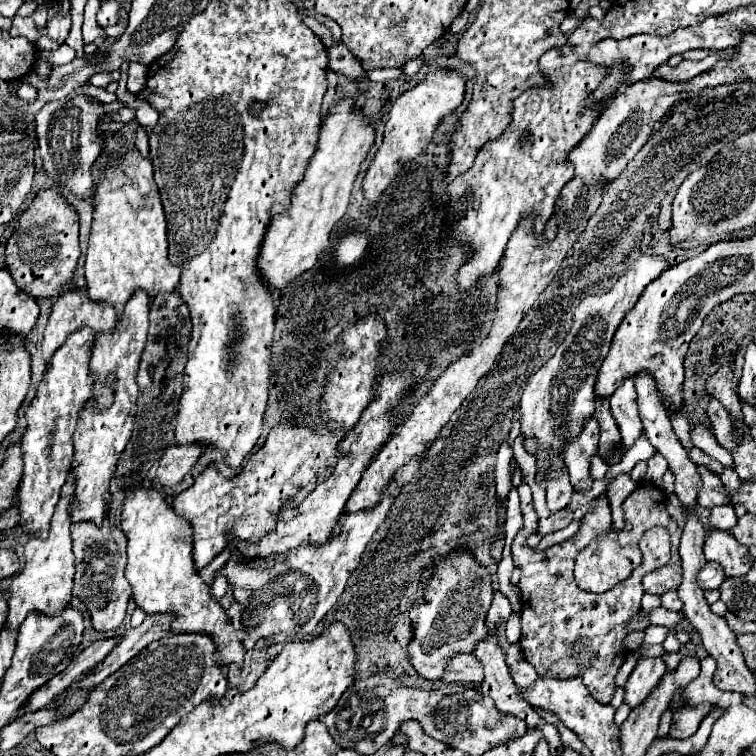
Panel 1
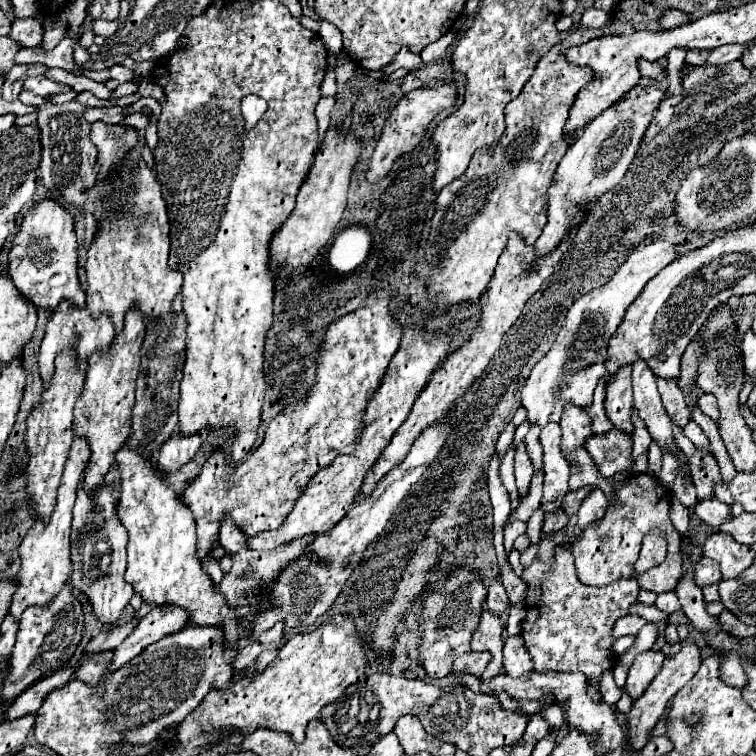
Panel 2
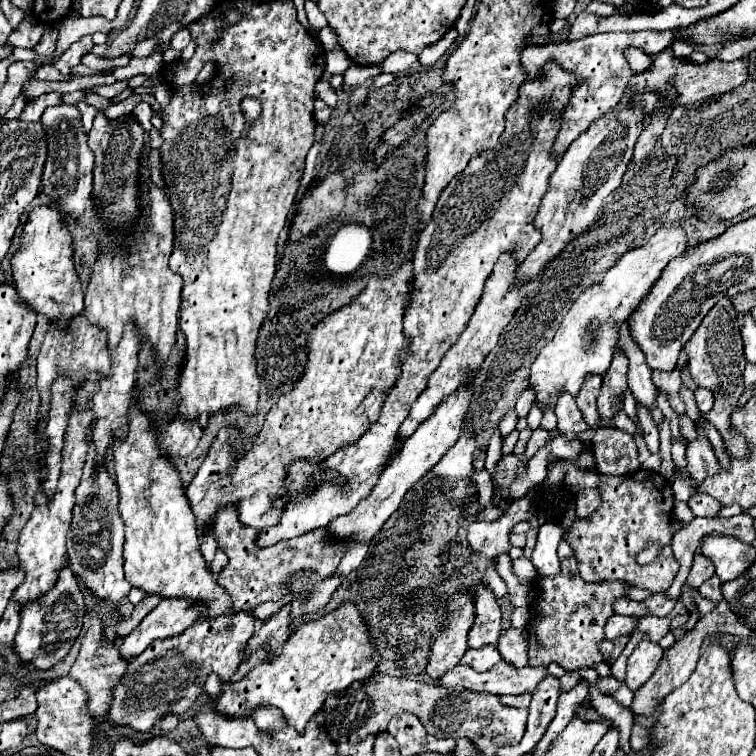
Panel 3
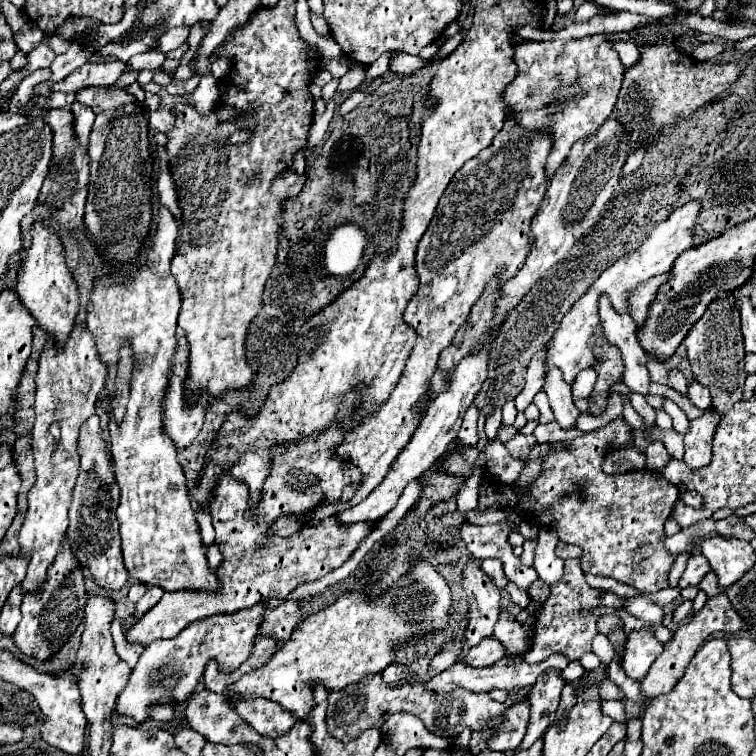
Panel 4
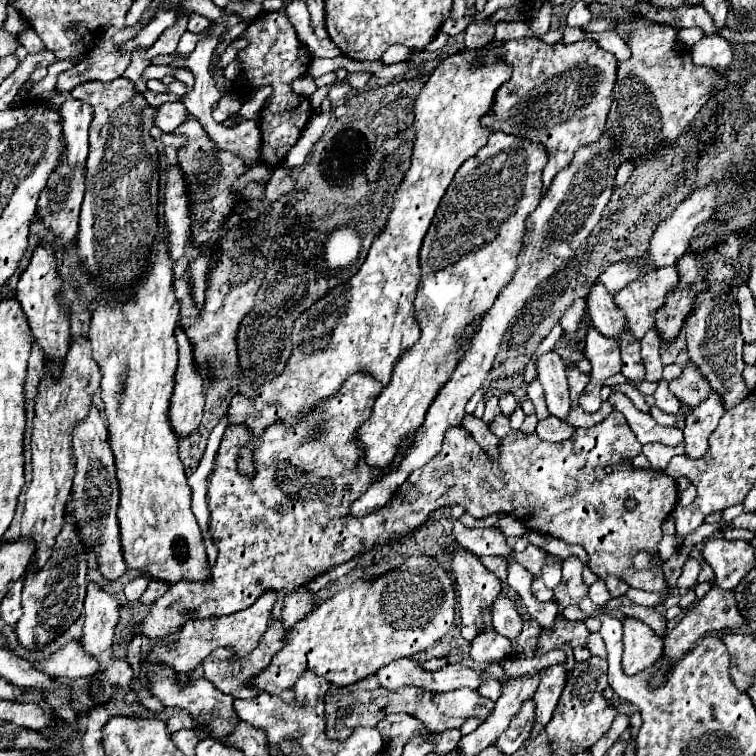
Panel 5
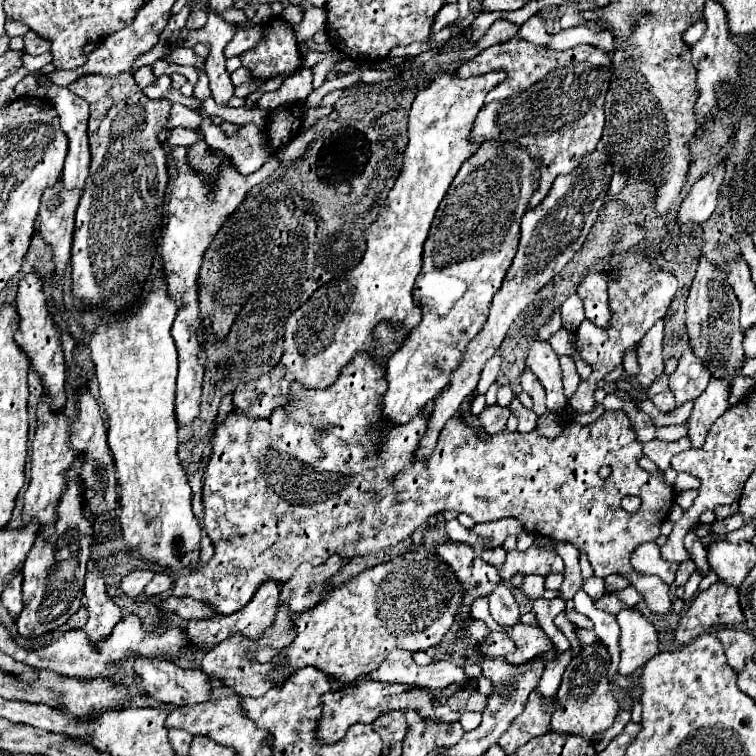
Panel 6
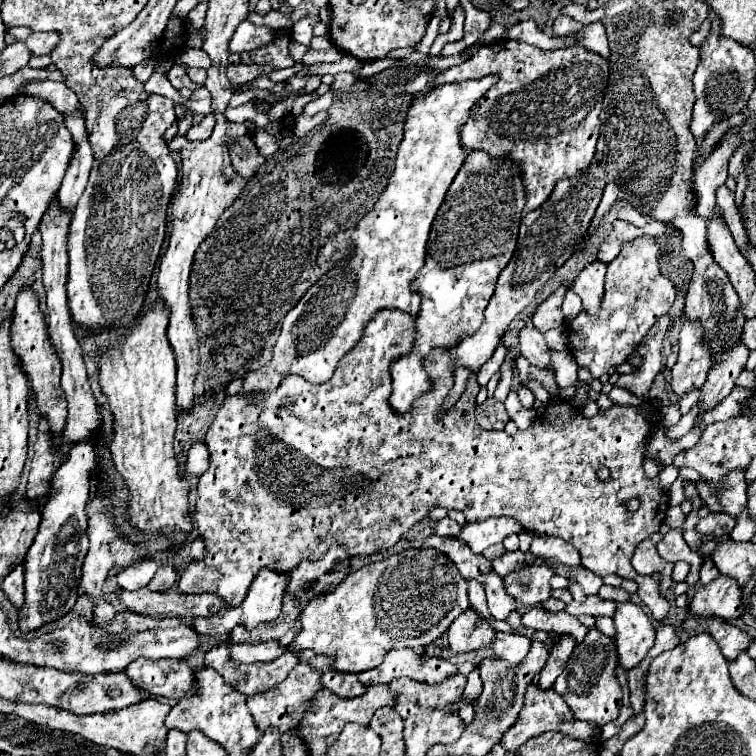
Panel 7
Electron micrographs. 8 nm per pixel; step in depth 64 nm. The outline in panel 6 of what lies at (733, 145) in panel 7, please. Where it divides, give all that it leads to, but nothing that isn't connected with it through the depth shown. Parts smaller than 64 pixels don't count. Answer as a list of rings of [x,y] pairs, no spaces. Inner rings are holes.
[[[722,160],[718,166],[714,166],[710,172],[706,172],[704,176],[700,176],[692,190],[688,192],[688,196],[684,198],[680,210],[678,210],[678,222],[700,222],[704,224],[714,208],[716,208],[716,198],[718,198],[718,190],[724,184],[724,176],[726,176],[726,162]]]

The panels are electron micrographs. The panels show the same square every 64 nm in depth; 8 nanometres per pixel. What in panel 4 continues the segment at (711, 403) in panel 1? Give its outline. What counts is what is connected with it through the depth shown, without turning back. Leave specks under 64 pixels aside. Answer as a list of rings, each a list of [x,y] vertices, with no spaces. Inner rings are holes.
[[[690,380],[688,382],[688,392],[686,392],[686,396],[690,398],[690,402],[696,406],[696,408],[700,408],[700,410],[704,410],[704,406],[710,406],[710,392],[708,392],[708,388],[706,386],[702,386],[698,380]]]

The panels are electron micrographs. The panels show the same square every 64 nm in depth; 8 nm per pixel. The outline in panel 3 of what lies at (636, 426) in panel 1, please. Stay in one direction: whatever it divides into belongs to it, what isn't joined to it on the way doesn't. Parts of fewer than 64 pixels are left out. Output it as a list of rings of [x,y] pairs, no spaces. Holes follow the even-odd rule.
[[[614,348],[614,356],[612,356],[612,364],[606,370],[606,374],[602,376],[602,386],[600,386],[600,394],[598,394],[598,414],[602,418],[612,418],[620,404],[620,398],[624,394],[626,386],[626,370],[628,370],[628,360],[624,358],[624,354]]]

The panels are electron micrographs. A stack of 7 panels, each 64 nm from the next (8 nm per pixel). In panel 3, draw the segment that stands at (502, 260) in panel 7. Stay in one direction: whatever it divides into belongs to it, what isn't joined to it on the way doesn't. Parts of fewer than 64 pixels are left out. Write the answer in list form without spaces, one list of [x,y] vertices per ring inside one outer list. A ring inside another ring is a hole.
[[[552,62],[546,64],[542,76],[536,78],[534,82],[526,82],[520,88],[520,96],[514,102],[514,106],[508,108],[506,128],[504,128],[498,144],[492,150],[486,150],[486,152],[474,156],[468,162],[468,166],[460,174],[456,174],[452,178],[452,182],[444,188],[444,192],[440,194],[438,204],[432,212],[432,220],[422,230],[422,234],[418,238],[418,248],[414,252],[414,294],[412,294],[410,306],[404,314],[404,332],[406,332],[406,336],[412,338],[412,346],[408,348],[408,352],[400,360],[402,374],[400,374],[396,386],[392,388],[392,394],[388,394],[388,402],[384,402],[380,418],[376,422],[372,422],[372,426],[356,442],[342,446],[330,458],[326,458],[326,468],[332,468],[332,470],[336,468],[340,474],[344,474],[344,478],[348,478],[348,490],[340,496],[340,490],[334,484],[322,484],[310,496],[300,496],[294,504],[286,506],[286,510],[284,510],[284,514],[276,526],[272,526],[268,530],[260,530],[258,546],[272,546],[280,540],[296,538],[308,530],[328,526],[332,522],[332,518],[336,518],[340,514],[348,514],[350,510],[354,510],[354,506],[362,498],[366,498],[370,494],[370,490],[376,486],[386,464],[392,458],[392,452],[402,442],[400,434],[398,434],[402,422],[408,418],[408,412],[410,412],[412,404],[416,402],[416,398],[424,392],[424,386],[428,384],[428,378],[436,370],[444,352],[452,346],[452,342],[456,342],[456,338],[460,336],[460,330],[464,330],[464,326],[468,324],[468,318],[472,316],[472,310],[474,310],[476,302],[480,300],[484,282],[492,274],[492,268],[498,262],[498,258],[502,254],[512,254],[516,258],[516,262],[522,264],[526,260],[526,256],[534,250],[534,246],[540,242],[540,232],[534,230],[532,220],[538,212],[542,196],[546,194],[548,178],[556,170],[556,162],[552,162],[550,148],[552,148],[556,134],[560,130],[560,118],[558,118],[560,110],[566,106],[566,100],[570,98],[570,92],[576,86],[576,82],[578,82],[576,76],[560,70],[560,66],[556,66]],[[542,98],[546,98],[550,102],[552,112],[548,112],[544,116],[532,116],[530,114],[532,108]]]

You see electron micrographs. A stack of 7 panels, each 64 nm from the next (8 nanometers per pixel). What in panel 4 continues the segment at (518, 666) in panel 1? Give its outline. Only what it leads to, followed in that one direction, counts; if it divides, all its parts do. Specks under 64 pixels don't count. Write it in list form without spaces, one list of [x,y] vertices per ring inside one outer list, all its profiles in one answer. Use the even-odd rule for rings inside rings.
[[[500,610],[500,618],[496,622],[496,628],[494,628],[494,636],[504,642],[508,654],[522,654],[522,648],[526,648],[526,642],[524,642],[524,626],[512,618],[508,612]]]

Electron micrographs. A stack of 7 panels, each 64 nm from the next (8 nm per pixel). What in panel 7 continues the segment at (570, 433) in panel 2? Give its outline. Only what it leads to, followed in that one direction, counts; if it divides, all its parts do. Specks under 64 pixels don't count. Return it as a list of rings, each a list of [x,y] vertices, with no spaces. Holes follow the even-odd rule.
[[[528,320],[526,326],[518,332],[518,348],[520,348],[520,354],[522,354],[530,364],[536,364],[538,368],[552,368],[546,340],[544,340],[544,336],[534,328],[532,320]]]

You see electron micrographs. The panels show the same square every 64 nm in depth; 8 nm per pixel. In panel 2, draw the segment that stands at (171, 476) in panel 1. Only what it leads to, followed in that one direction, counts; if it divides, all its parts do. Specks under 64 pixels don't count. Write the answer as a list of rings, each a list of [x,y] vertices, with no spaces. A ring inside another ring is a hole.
[[[174,432],[160,448],[160,456],[158,456],[160,470],[164,470],[164,472],[178,470],[182,464],[186,464],[188,460],[194,458],[196,450],[200,448],[200,444],[204,440],[206,440],[206,432],[196,432],[190,436]]]

